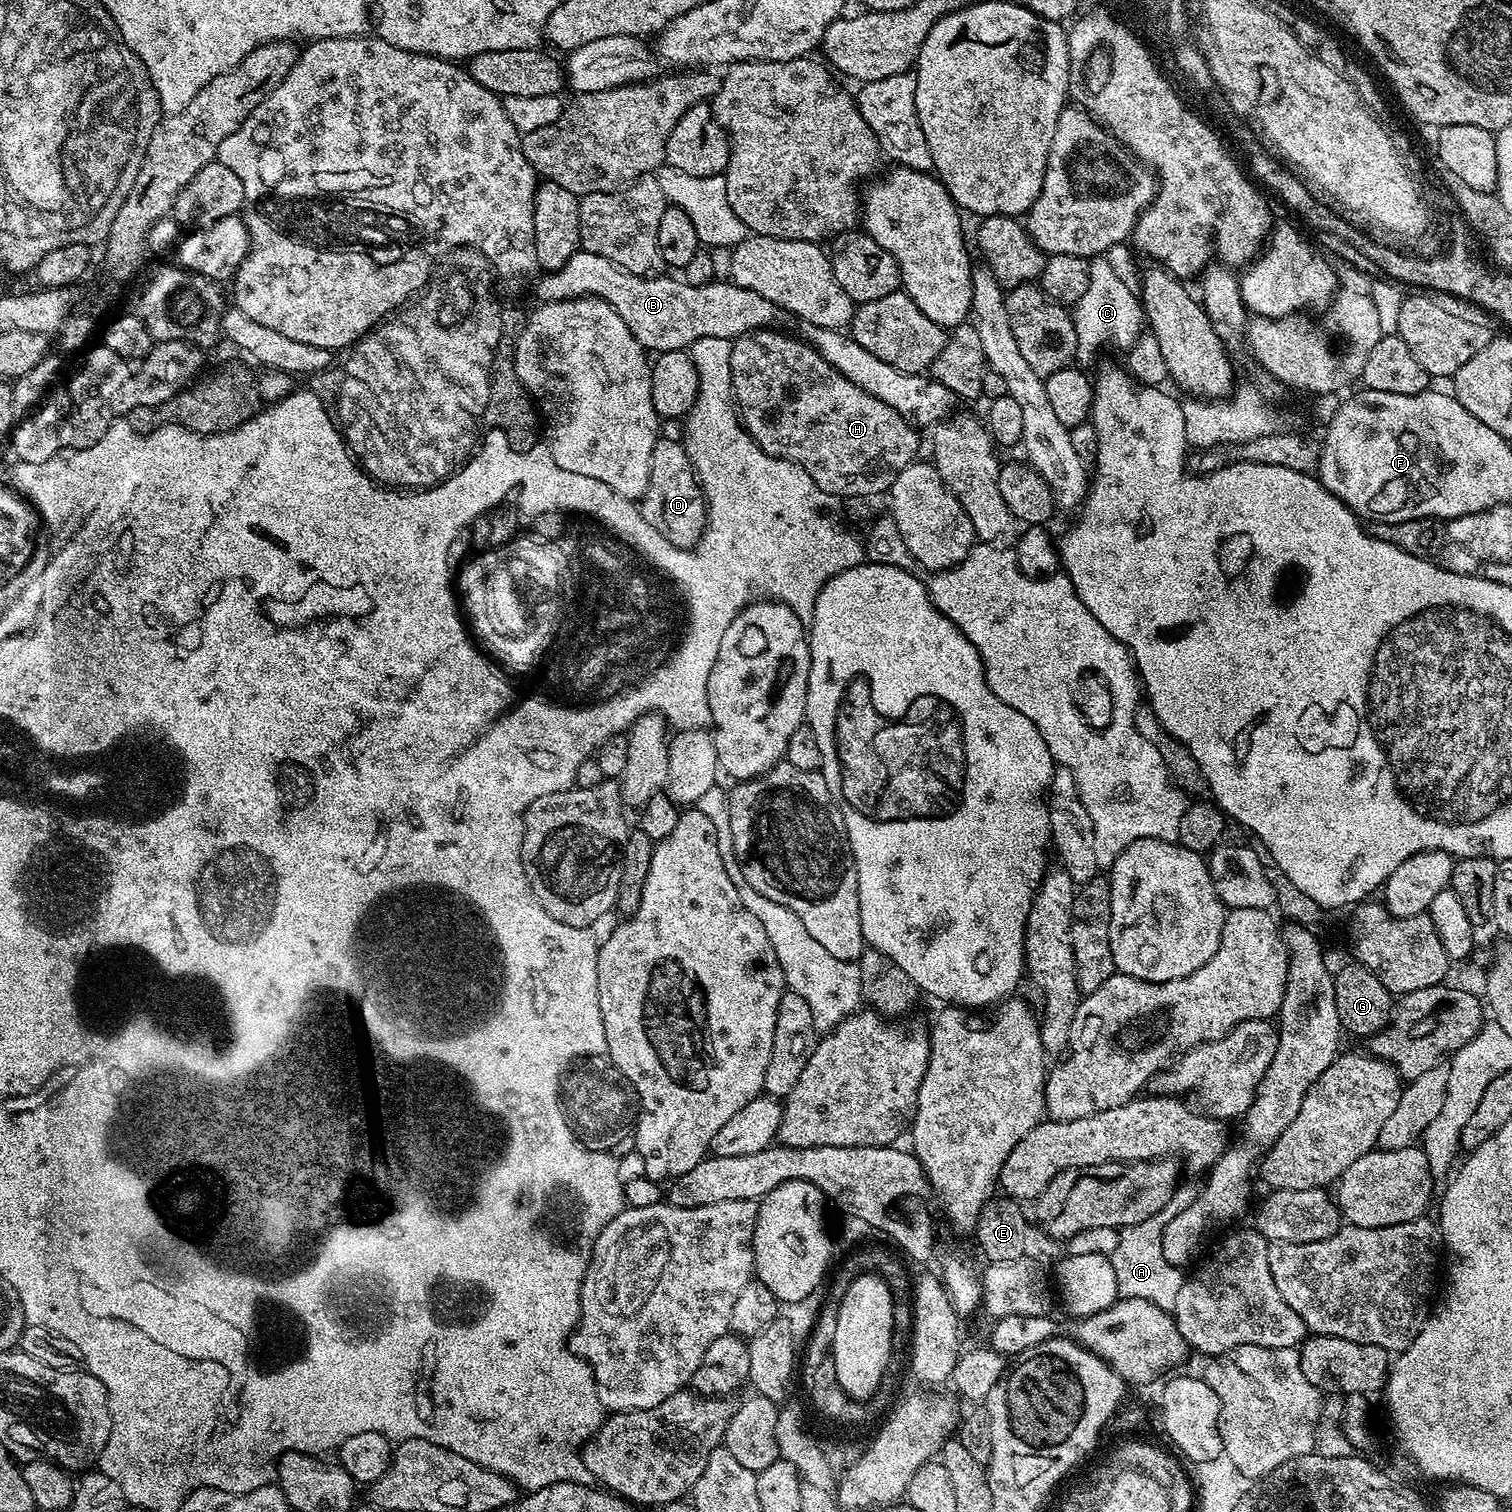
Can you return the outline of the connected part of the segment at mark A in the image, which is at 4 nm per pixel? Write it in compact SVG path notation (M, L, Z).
M1181 1182L1176 1185L1170 1202L1166 1202L1166 1206L1158 1210L1158 1214L1150 1214L1146 1222L1138 1222L1129 1228L1119 1229L1118 1246L1114 1246L1110 1257L1117 1278L1118 1297L1142 1298L1159 1308L1175 1309L1178 1290L1182 1290L1186 1276L1181 1269L1170 1266L1170 1262L1166 1262L1166 1254L1162 1254L1162 1234L1170 1221L1178 1218L1178 1214L1182 1214L1182 1210L1186 1210L1186 1206L1190 1206L1194 1198L1200 1196L1200 1190L1199 1183Z

